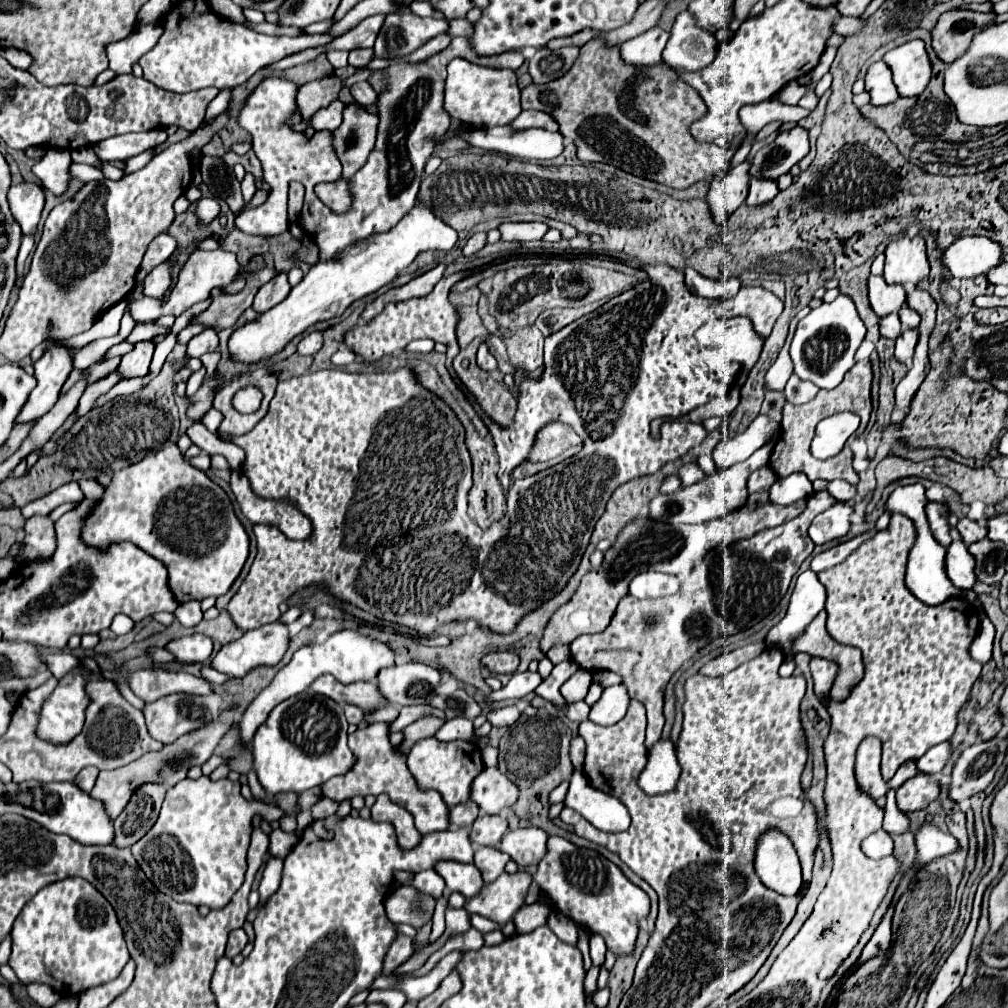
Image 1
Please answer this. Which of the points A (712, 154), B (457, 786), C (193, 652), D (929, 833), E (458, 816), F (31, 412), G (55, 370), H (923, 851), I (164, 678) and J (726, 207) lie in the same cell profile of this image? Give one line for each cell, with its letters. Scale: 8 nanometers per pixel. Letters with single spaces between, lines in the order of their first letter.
A
B
C
D H
E
F G
I
J

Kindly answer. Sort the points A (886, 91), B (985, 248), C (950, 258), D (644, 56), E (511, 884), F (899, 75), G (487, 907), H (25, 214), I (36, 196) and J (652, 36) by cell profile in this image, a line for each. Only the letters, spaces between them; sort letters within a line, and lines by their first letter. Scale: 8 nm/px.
A
B C
D J
E G
F
H I

